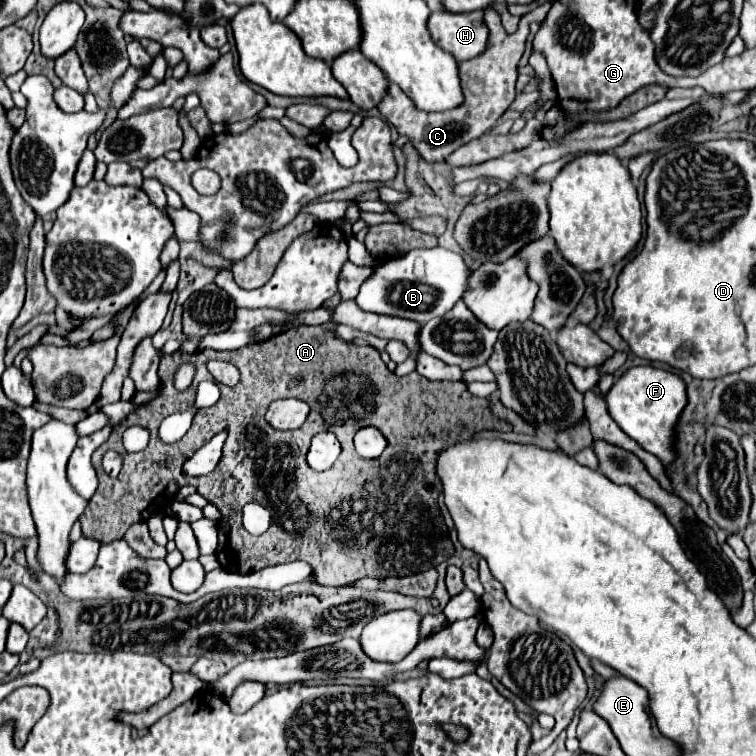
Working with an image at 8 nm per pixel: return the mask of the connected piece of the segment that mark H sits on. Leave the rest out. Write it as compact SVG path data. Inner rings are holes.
M434 10L428 18L432 40L458 62L470 60L484 52L488 28L484 24L484 10L452 14L448 10Z

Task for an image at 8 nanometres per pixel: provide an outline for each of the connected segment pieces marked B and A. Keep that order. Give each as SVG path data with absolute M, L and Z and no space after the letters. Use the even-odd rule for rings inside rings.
M440 246L430 250L410 250L404 258L388 260L380 268L374 268L374 276L362 284L356 304L362 310L426 324L432 318L444 316L454 308L458 300L462 300L468 290L470 274L472 270L456 252L450 252Z
M328 322L324 326L292 328L288 332L268 338L266 342L234 350L232 364L240 370L240 382L234 388L220 384L222 388L220 400L212 408L200 410L194 416L192 428L186 432L182 440L174 444L160 442L158 438L160 422L166 416L188 410L192 406L198 382L210 378L206 370L206 362L220 360L220 358L222 358L222 352L212 350L212 348L204 348L194 354L174 352L174 354L162 356L160 370L158 370L160 394L152 398L150 402L138 406L120 424L116 424L112 428L108 442L102 444L92 456L92 464L98 472L100 484L88 508L78 518L82 524L84 538L98 540L100 544L120 540L132 524L144 522L150 514L162 512L162 508L166 508L166 504L174 500L178 487L191 484L197 488L200 496L204 496L210 504L214 504L222 514L222 518L218 520L220 540L216 548L216 558L220 566L228 572L250 574L266 566L304 560L312 566L314 582L326 584L326 586L348 586L368 576L390 578L390 576L410 576L416 572L424 572L424 570L436 568L438 564L446 562L454 554L454 544L450 540L448 528L444 524L444 518L438 506L440 478L436 474L436 460L444 448L448 448L454 442L462 442L464 438L466 440L472 438L478 430L500 430L500 432L512 430L508 422L490 416L486 398L470 396L470 392L466 392L464 382L432 382L420 376L418 372L398 378L380 360L380 352L376 348L354 348L350 342L336 338L334 324ZM184 362L196 364L196 378L188 390L178 392L172 386L172 376ZM296 374L302 374L304 382L298 384L296 388L288 388L288 382ZM282 398L300 398L312 408L306 422L292 432L278 432L264 418L268 406L274 400L282 400ZM134 424L148 428L150 442L142 452L130 454L122 446L122 434L126 428ZM366 426L384 428L384 438L388 440L388 448L378 460L362 460L358 458L354 450L352 438L360 428L366 428ZM222 430L228 430L228 438L224 442L222 458L216 470L206 476L189 476L182 473L182 481L180 481L180 468L184 466L184 462ZM324 430L332 432L338 438L338 442L342 444L342 454L326 472L316 472L308 466L306 454L308 454L312 436ZM282 434L288 434L290 442L288 438L284 442ZM108 450L114 450L122 456L122 470L116 480L112 480L102 468L102 456ZM248 502L258 502L266 506L272 514L270 530L262 536L252 536L242 526L242 506Z

